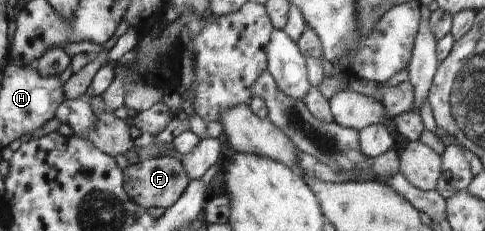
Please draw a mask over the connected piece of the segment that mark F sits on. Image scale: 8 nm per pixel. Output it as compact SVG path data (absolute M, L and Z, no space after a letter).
M159 156L145 159L139 164L129 165L124 169L127 179L127 191L133 202L140 203L145 208L169 209L180 200L184 190L189 188L191 178L185 174L183 163L171 156Z

